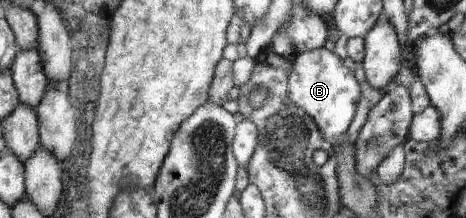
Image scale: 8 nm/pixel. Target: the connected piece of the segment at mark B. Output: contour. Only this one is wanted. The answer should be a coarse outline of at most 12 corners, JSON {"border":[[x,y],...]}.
{"border":[[326,48],[298,53],[288,91],[328,142],[348,130],[360,84]]}

